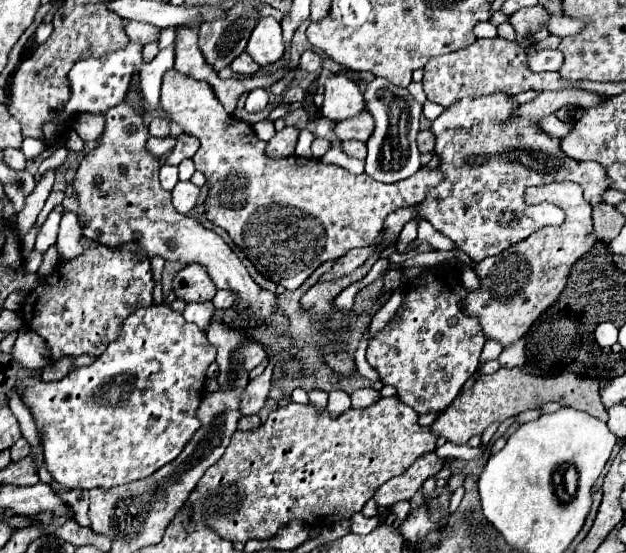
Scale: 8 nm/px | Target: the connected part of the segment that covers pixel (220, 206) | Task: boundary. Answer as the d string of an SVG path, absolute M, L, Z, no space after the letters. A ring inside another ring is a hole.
M173 68L163 74L161 110L169 122L179 124L183 132L199 138L201 142L197 154L193 156L193 162L195 168L205 174L207 184L211 186L205 200L205 216L215 226L227 230L229 238L243 250L243 254L253 262L259 274L275 284L281 284L287 290L299 288L319 264L335 260L351 248L373 244L381 236L387 214L423 202L429 188L443 182L443 172L439 168L419 168L413 176L405 180L383 184L369 178L367 174L355 176L341 166L323 164L315 158L291 156L281 160L269 160L265 156L265 142L255 136L251 124L225 114L213 88L205 80L195 80Z

